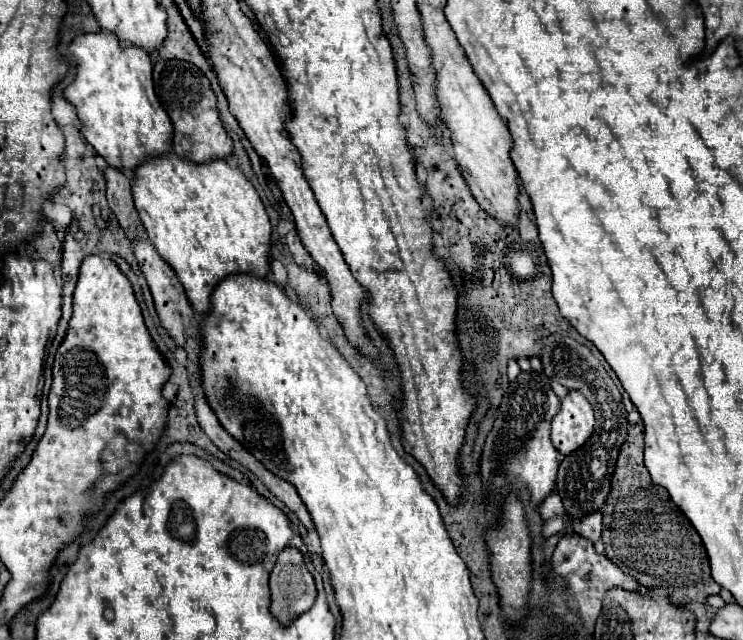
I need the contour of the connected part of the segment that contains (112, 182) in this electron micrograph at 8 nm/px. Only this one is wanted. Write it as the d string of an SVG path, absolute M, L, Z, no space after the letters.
M106 167L104 171L106 177L106 199L110 209L114 211L118 223L122 225L122 229L126 231L126 235L134 241L136 237L142 235L142 227L140 227L140 219L138 213L134 209L134 201L132 201L132 191L130 191L130 177L126 173L122 173L116 167Z

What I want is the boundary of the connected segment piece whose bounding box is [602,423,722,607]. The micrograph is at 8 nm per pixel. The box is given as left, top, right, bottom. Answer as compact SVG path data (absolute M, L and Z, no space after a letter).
M628 425L628 437L618 455L612 489L602 507L606 557L624 573L630 573L644 589L664 589L676 607L704 603L708 595L718 595L720 585L710 577L710 565L700 535L686 515L672 503L666 489L654 485L642 461L644 425Z

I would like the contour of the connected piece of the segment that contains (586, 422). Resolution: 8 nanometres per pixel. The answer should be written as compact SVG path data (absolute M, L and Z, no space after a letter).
M570 391L560 399L560 409L552 419L552 441L566 455L582 447L594 431L594 411L580 391Z

